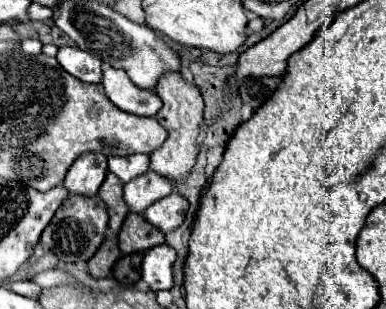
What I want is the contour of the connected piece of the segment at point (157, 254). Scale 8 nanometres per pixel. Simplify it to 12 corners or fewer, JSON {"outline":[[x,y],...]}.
{"outline":[[168,244],[144,252],[142,278],[154,292],[172,288],[176,252]]}

